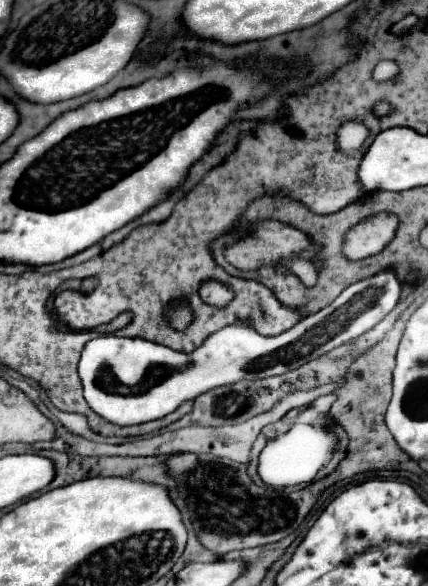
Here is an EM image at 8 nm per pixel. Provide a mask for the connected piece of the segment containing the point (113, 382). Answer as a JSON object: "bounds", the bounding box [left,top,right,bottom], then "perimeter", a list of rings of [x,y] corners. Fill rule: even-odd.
{"bounds":[78,269,400,427],"perimeter":[[[386,269],[352,283],[328,307],[304,317],[278,337],[262,337],[252,327],[246,327],[246,323],[236,323],[234,327],[218,329],[202,347],[186,355],[146,339],[102,335],[86,343],[80,357],[78,373],[84,385],[84,399],[94,413],[114,425],[124,427],[154,421],[214,387],[236,383],[238,379],[282,375],[344,345],[380,323],[398,299],[400,281],[394,271]]]}

